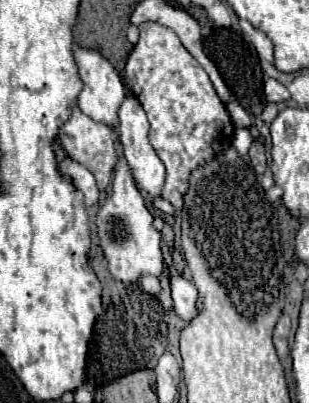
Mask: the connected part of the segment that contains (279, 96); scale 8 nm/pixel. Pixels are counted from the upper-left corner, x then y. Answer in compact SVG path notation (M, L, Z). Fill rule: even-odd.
M267 79L265 81L265 97L267 97L267 101L281 103L281 101L289 99L289 91L277 79Z

